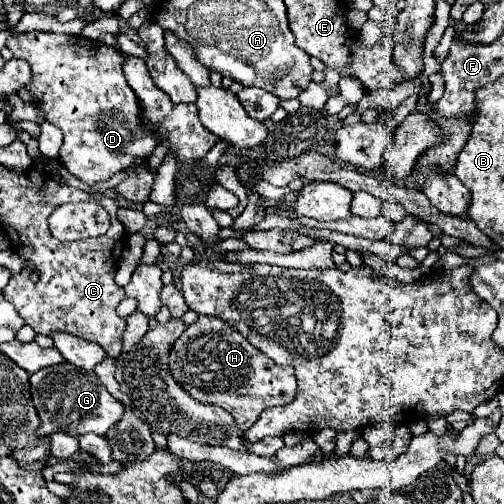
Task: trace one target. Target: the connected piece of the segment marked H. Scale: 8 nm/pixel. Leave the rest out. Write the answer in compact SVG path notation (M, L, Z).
M200 315L180 339L176 339L170 351L170 373L196 401L226 409L238 423L240 431L252 427L264 409L288 405L296 395L292 367L276 365L234 327L228 327L228 323L212 315Z

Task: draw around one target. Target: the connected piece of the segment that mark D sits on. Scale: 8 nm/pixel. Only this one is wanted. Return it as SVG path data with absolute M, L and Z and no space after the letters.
M46 31L16 33L6 41L6 47L14 53L16 59L28 61L32 69L32 83L28 83L26 89L46 111L48 121L62 131L64 145L58 157L74 177L78 177L86 185L96 185L124 169L140 165L154 153L160 143L160 137L156 135L156 131L150 131L142 125L142 107L136 93L124 79L124 59L118 51L78 35L56 35Z

